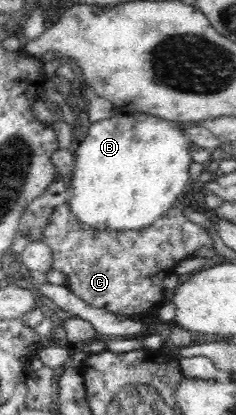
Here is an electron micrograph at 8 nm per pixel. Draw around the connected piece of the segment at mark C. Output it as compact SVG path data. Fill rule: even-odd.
M69 201L56 206L49 221L41 241L51 247L53 251L52 268L65 274L65 286L85 303L127 317L143 318L145 314L153 314L166 302L163 281L167 275L173 273L177 264L189 258L189 255L197 249L202 246L213 247L212 236L201 226L195 226L179 206L169 208L151 226L141 227L138 230L105 230L104 228L97 230L81 223L73 215Z

